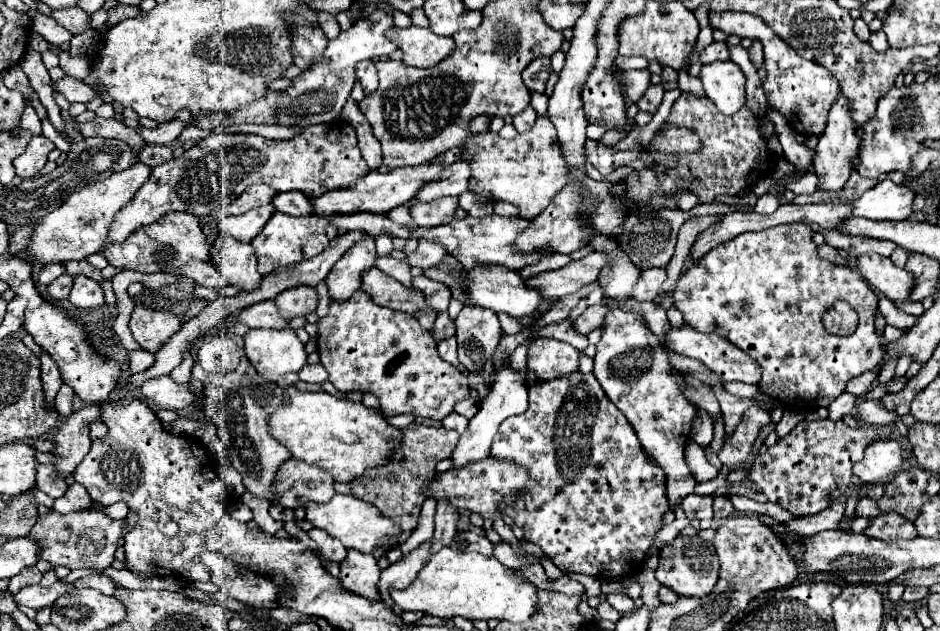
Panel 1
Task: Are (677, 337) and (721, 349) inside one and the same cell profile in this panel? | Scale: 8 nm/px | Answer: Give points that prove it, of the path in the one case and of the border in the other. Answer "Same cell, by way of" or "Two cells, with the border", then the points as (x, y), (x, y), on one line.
Same cell, by way of (701, 350)

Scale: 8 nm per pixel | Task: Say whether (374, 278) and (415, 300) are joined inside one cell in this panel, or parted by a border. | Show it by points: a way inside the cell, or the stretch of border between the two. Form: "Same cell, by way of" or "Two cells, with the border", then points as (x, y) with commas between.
Same cell, by way of (395, 288)

